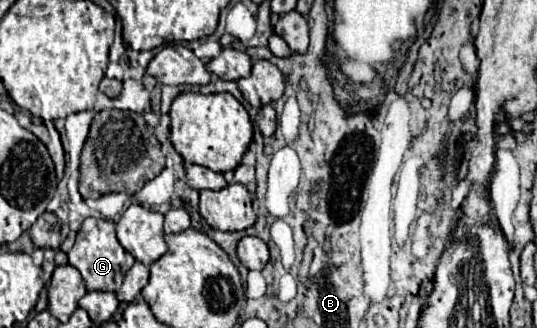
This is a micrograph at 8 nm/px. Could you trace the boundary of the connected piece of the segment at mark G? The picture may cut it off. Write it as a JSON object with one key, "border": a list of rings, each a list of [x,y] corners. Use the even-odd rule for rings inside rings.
{"border":[[[86,219],[82,223],[82,229],[78,231],[76,243],[68,253],[70,265],[76,267],[86,283],[88,291],[112,291],[116,293],[122,287],[122,281],[128,273],[128,269],[134,265],[134,257],[124,251],[124,247],[116,239],[114,221],[110,219]]]}

